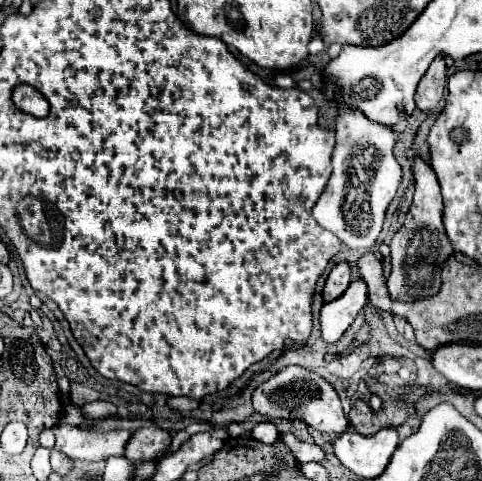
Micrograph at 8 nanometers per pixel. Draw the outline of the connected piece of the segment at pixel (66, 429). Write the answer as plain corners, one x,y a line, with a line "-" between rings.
59,422
55,426
55,438
57,438
55,450
63,452
69,458
95,462
95,460
105,460
109,456
123,456
131,432
127,430
91,432
85,428

